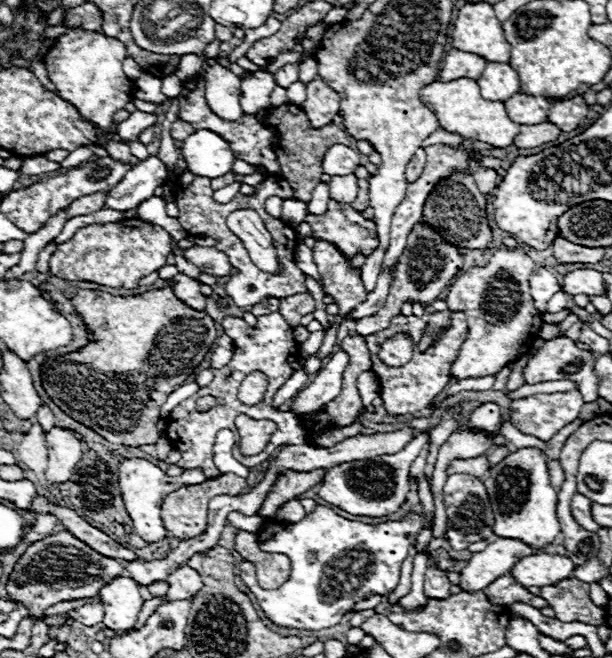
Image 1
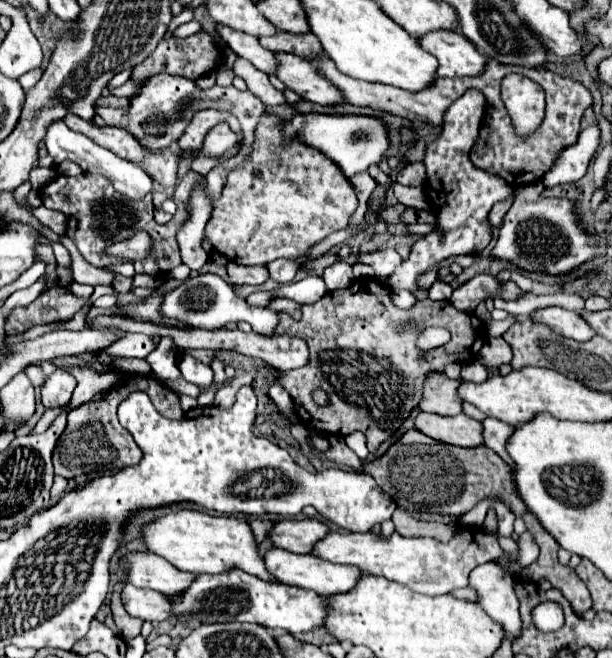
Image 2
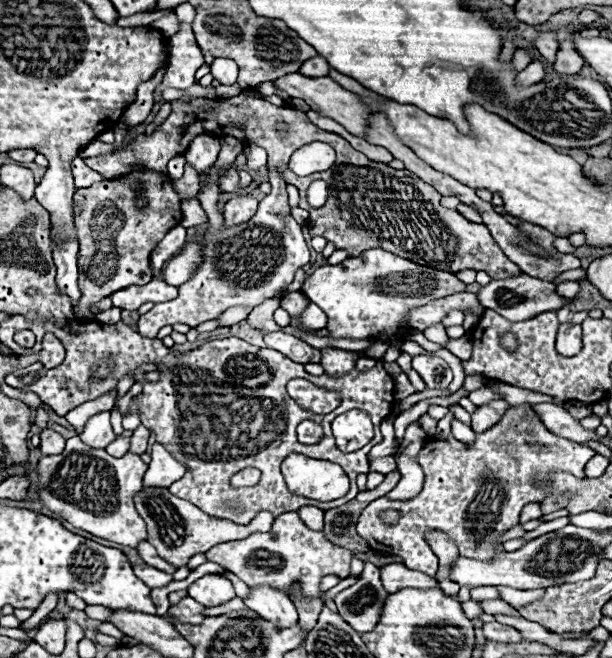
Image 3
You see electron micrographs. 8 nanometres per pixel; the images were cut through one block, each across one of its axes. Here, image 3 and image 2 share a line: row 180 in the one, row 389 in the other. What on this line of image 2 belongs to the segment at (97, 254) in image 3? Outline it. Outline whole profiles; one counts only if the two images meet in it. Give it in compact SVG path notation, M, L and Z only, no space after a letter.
M124 376L116 386L96 392L96 396L90 402L82 404L80 408L68 414L68 426L64 434L58 438L58 444L52 454L54 472L58 476L74 478L78 474L90 474L90 472L118 472L126 466L134 466L142 458L142 452L134 444L134 438L126 428L122 428L116 416L118 404L134 390L144 390L162 416L166 418L184 416L178 394L172 392L164 382L156 378L146 378L146 376Z

